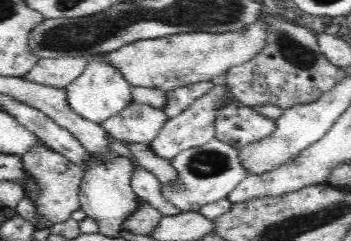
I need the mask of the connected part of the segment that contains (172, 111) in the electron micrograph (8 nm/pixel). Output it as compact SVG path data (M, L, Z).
M205 81L174 88L166 93L166 104L161 110L165 112L167 119L176 118L183 110L192 106L197 98L213 90L213 86L215 86L215 81Z

